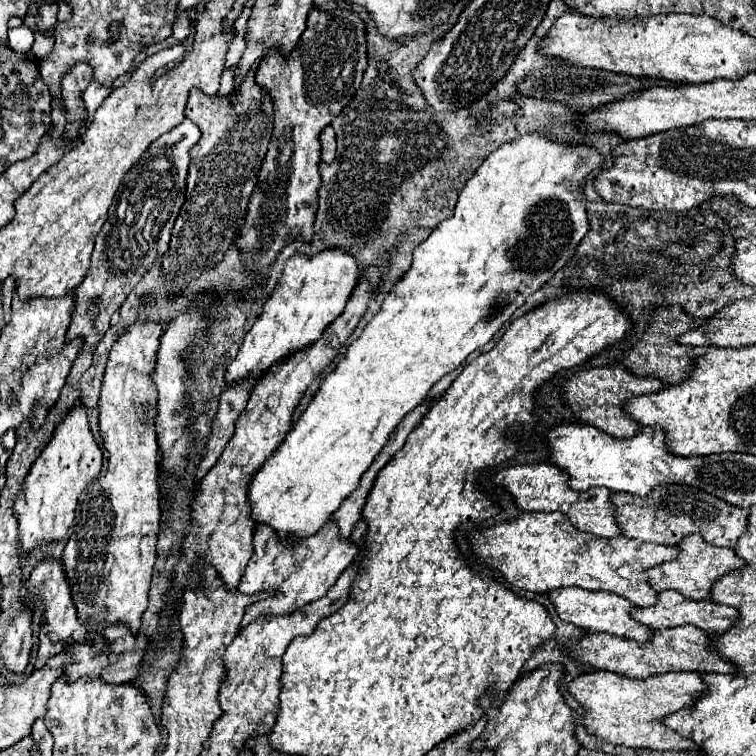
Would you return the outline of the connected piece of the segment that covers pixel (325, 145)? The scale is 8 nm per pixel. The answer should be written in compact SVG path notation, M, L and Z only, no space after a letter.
M326 127L320 141L322 141L322 161L330 163L334 159L334 155L336 155L336 137L334 137L332 127Z

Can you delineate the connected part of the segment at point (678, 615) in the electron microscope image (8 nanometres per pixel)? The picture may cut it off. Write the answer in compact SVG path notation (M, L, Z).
M672 589L670 591L660 591L658 601L652 607L634 607L632 617L636 621L644 623L646 627L654 627L654 629L696 625L704 631L710 631L712 635L722 635L722 633L730 631L730 627L740 621L740 613L734 607L728 607L728 605L722 605L722 603L712 603L712 601L692 601L692 599L688 599L682 593L672 591Z

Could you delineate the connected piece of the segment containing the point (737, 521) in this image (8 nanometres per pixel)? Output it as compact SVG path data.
M662 487L648 495L648 499L636 499L636 495L616 493L614 499L616 513L620 513L618 523L626 537L646 541L646 543L660 543L660 545L678 545L684 537L698 533L704 541L734 549L740 535L748 529L748 511L740 507L732 507L714 495L704 491L696 491L692 487Z

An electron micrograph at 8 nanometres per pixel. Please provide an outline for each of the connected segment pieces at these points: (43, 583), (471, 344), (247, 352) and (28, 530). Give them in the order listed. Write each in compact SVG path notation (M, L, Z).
M42 559L34 567L26 587L28 587L30 593L40 595L42 601L44 601L44 611L46 611L44 617L46 617L46 623L48 623L48 631L52 633L52 639L60 639L60 641L76 639L76 643L84 643L86 627L78 619L76 605L74 605L72 591L70 591L70 583L68 583L68 577L66 577L66 571L64 571L64 565L62 565L60 559Z
M530 131L520 135L514 141L504 143L502 147L498 147L496 151L492 151L492 155L486 157L486 161L478 167L478 171L470 177L470 181L464 185L464 189L458 195L458 203L454 209L454 215L450 219L446 219L444 223L440 223L440 227L436 227L436 231L432 231L430 239L426 239L424 243L420 243L420 247L414 253L414 261L412 267L408 269L408 273L400 279L400 283L396 283L396 287L388 293L388 297L382 303L380 313L366 325L364 333L360 335L360 339L356 339L350 347L348 353L340 359L340 363L336 365L334 373L330 373L322 387L318 389L318 393L314 395L314 399L310 401L310 405L306 407L306 411L302 413L302 417L296 421L296 425L290 429L290 433L286 435L286 439L282 441L282 445L276 449L276 453L272 457L266 459L264 467L252 477L250 483L250 503L252 503L252 519L256 523L266 523L272 529L276 529L276 533L280 535L280 539L284 543L288 543L288 535L300 539L300 537L308 537L314 535L328 517L332 517L332 513L340 507L340 503L358 487L360 477L364 475L364 471L372 465L372 461L376 459L376 455L382 451L382 447L388 443L390 433L396 429L396 425L402 421L402 417L406 413L410 413L416 405L420 405L428 391L432 389L432 385L442 379L446 373L454 371L472 351L484 347L498 331L500 327L510 321L512 313L526 301L526 297L530 293L534 293L540 285L544 285L558 269L562 269L570 257L574 255L578 243L582 241L582 237L588 233L590 225L588 225L588 217L586 217L586 197L584 197L584 183L586 177L600 169L604 165L604 157L602 153L592 147L592 145L580 145L580 143L572 143L572 141L562 141L562 139L552 139L546 133L540 131Z
M328 247L312 257L294 253L286 263L278 287L266 299L262 315L246 333L236 359L228 365L226 383L232 383L250 373L260 379L270 369L270 365L282 361L292 351L304 349L314 343L322 335L326 325L344 311L344 305L352 289L356 287L358 271L358 259L340 247Z
M78 399L64 421L54 429L54 435L42 449L40 457L30 467L30 473L14 503L14 515L20 527L22 555L28 555L40 541L62 539L68 533L70 523L74 521L78 495L100 477L100 469L102 451L90 431L86 407Z

